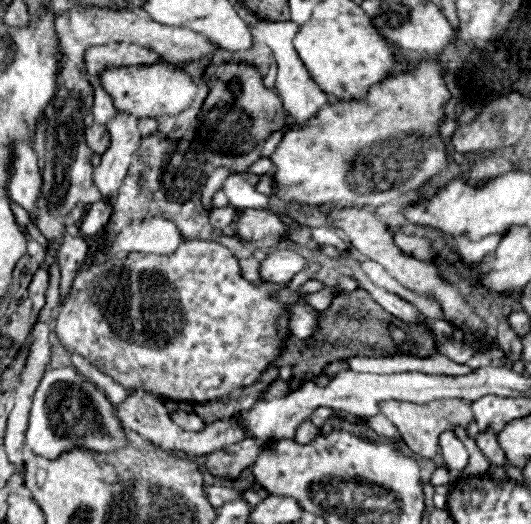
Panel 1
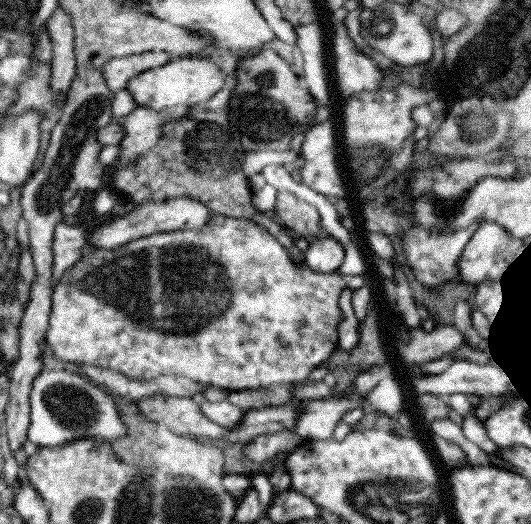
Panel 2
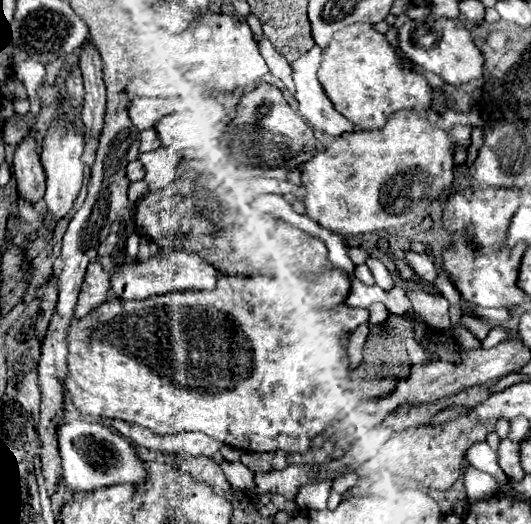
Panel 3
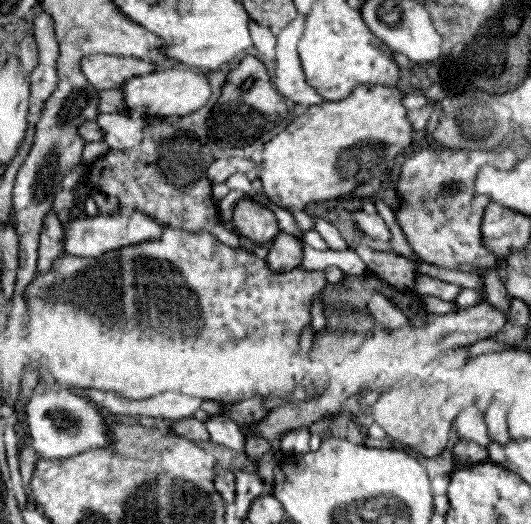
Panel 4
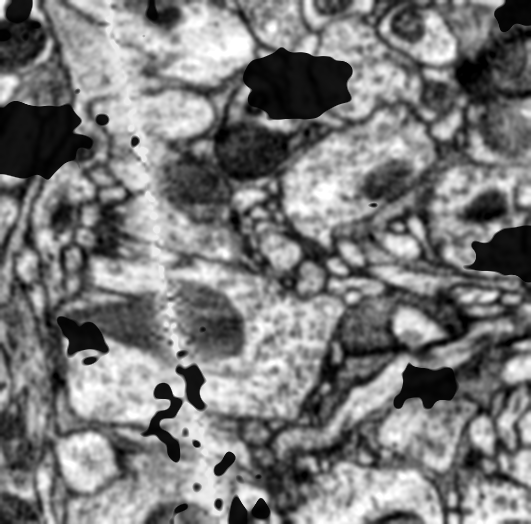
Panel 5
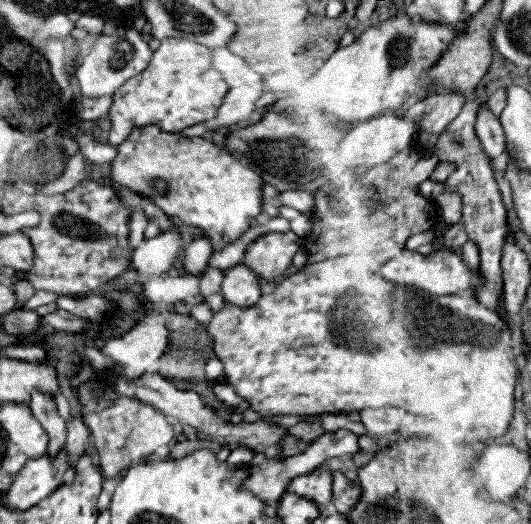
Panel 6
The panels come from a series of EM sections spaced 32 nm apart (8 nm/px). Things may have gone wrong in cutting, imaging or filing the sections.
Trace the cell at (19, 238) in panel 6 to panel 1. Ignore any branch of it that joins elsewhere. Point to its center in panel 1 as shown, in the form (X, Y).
(518, 260)

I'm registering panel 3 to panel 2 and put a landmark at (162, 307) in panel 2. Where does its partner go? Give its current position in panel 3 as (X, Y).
(186, 371)

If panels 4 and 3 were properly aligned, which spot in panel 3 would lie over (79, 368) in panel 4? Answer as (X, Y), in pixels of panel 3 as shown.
(102, 405)

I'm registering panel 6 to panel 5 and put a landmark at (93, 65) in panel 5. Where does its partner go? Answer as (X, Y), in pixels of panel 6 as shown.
(464, 61)

